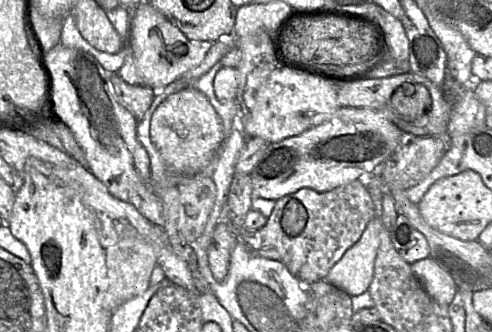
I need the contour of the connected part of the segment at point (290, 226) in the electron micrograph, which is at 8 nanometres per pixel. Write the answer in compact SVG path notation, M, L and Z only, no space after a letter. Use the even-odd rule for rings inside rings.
M360 180L340 186L328 192L317 192L310 188L301 188L297 192L276 200L267 223L259 230L248 230L226 209L226 215L221 222L227 222L231 228L238 231L238 243L243 242L253 249L275 249L281 256L281 262L289 272L306 284L326 280L331 268L341 259L362 236L369 221L376 215L375 205L368 187Z

